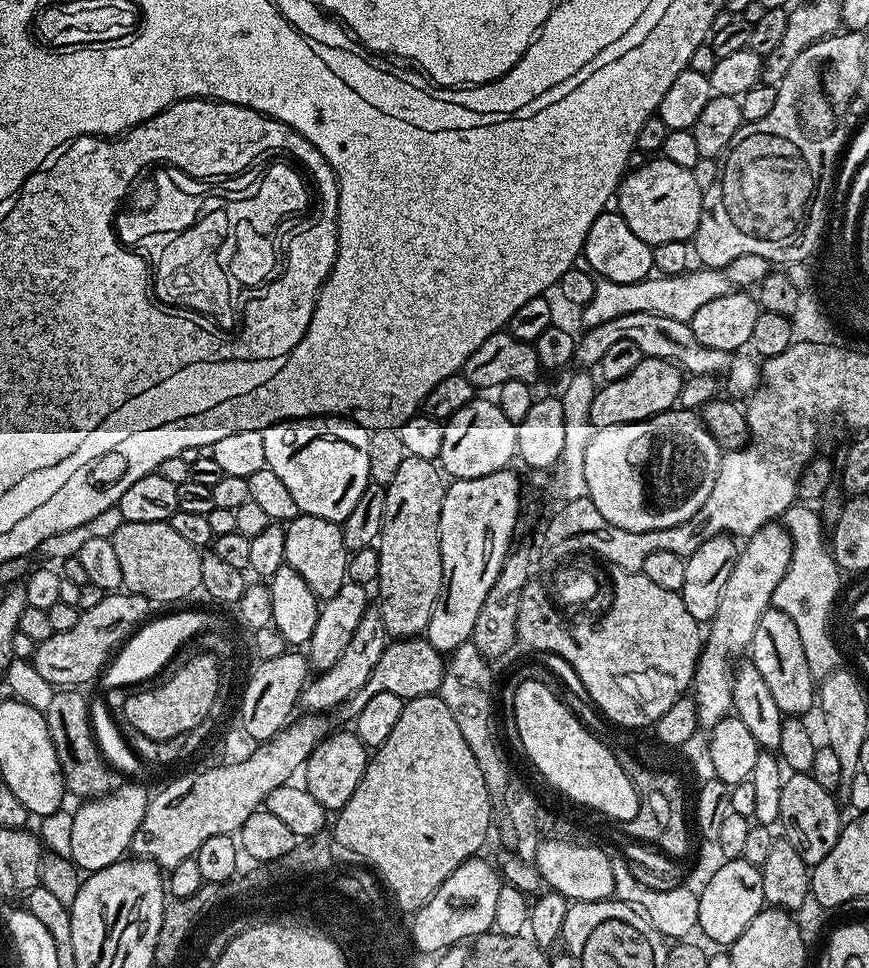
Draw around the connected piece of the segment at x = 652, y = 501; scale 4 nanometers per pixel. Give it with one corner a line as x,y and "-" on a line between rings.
673,406
666,412
622,426
606,426
593,431
585,452
585,472
588,499
598,506
598,514
614,526
627,532
649,532
678,526
694,514
710,498
718,478
722,450
704,426
695,411

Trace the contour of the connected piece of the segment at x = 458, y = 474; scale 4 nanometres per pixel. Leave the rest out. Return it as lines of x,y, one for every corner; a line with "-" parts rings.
501,405
496,412
464,412
461,408
443,423
442,447
434,461
436,466
452,480
503,471
512,462
508,456
508,428
513,424

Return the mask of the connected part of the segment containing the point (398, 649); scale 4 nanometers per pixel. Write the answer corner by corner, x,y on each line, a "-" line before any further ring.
396,638
389,643
387,650
378,658
378,666
366,678
366,686
355,692
349,700
343,700
334,716
340,720
355,721
358,714
362,714
362,706
374,698
374,694
389,692
398,694
406,702
419,696
431,696
439,693
440,683
444,677
445,657
426,638

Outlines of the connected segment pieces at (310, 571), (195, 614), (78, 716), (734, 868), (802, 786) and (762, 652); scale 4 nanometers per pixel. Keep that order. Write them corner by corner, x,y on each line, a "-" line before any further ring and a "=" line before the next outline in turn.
299,514
293,520
287,522
284,529
286,534
286,554
284,563
289,564
314,590
314,594
321,600
326,601
334,598
338,590
348,580
348,557
350,555
343,541
343,530
341,525
330,522
326,518
314,518
=
180,610
153,620
151,619
141,625
121,645
111,662
105,667
102,679
104,678
104,686
107,689
123,689
128,688
130,684
136,684
144,680
146,681
142,683
151,681
181,647
193,641
194,636
206,629
210,632
223,634
226,638
232,637
236,632
233,622
228,617
208,610
=
56,690
51,699
50,708
44,713
50,738
54,742
54,750
58,754
58,766
64,775
64,786
69,793
72,792
79,798
95,798
104,796
107,792
119,788
122,783
122,776
105,760
100,752
99,744
92,731
91,714
89,712
89,697
84,697
80,690
=
743,858
726,860
720,870
714,871
714,878
703,881
698,895
698,928
708,940
713,940
716,946
730,946
754,922
754,918
766,906
762,890
762,874
759,867
=
793,772
785,779
782,786
782,810
780,811
779,827
784,827
783,839
798,850
802,862
815,866
834,850
834,842
838,842
842,819
840,808
836,805
837,797
833,793
822,790
818,782
806,772
=
768,607
758,618
758,627
754,630
754,638
750,645
750,663
762,674
774,702
778,702
778,710
785,717
800,718
813,710
817,699
817,681
810,674
810,666
806,666
806,653
802,650
802,638
798,638
798,629
794,622
782,614
782,610

